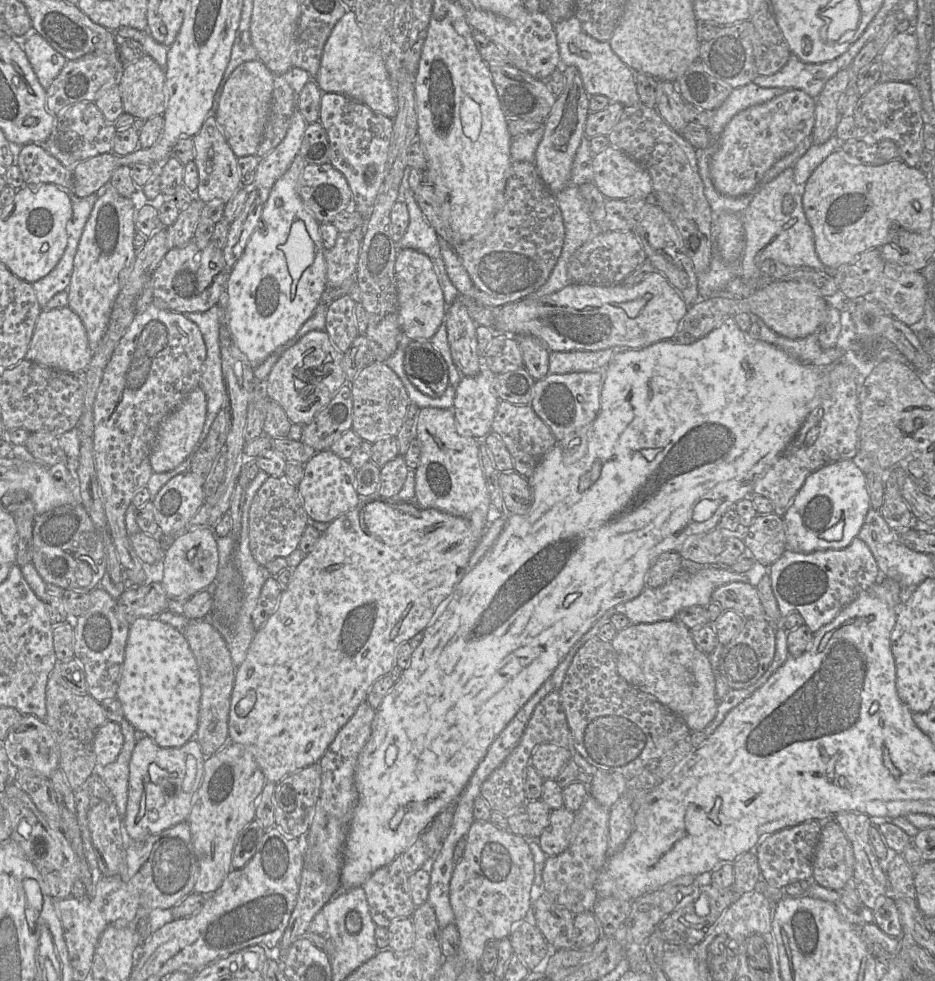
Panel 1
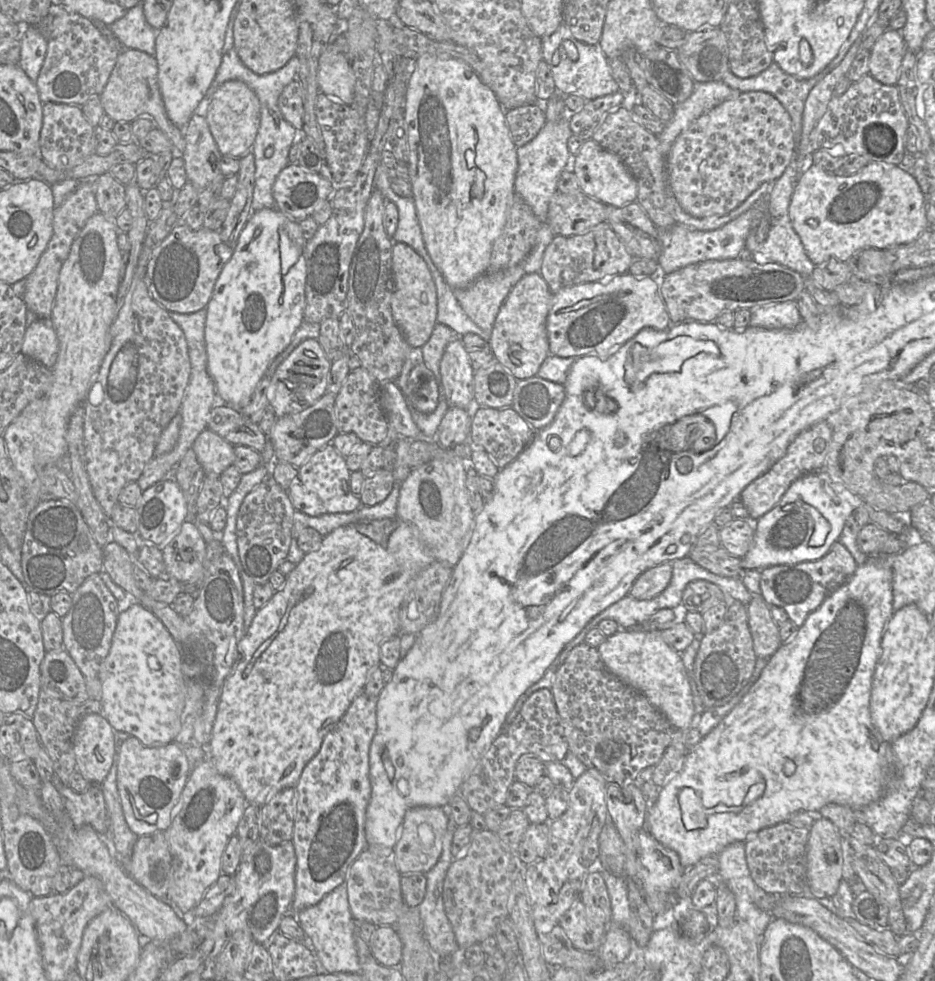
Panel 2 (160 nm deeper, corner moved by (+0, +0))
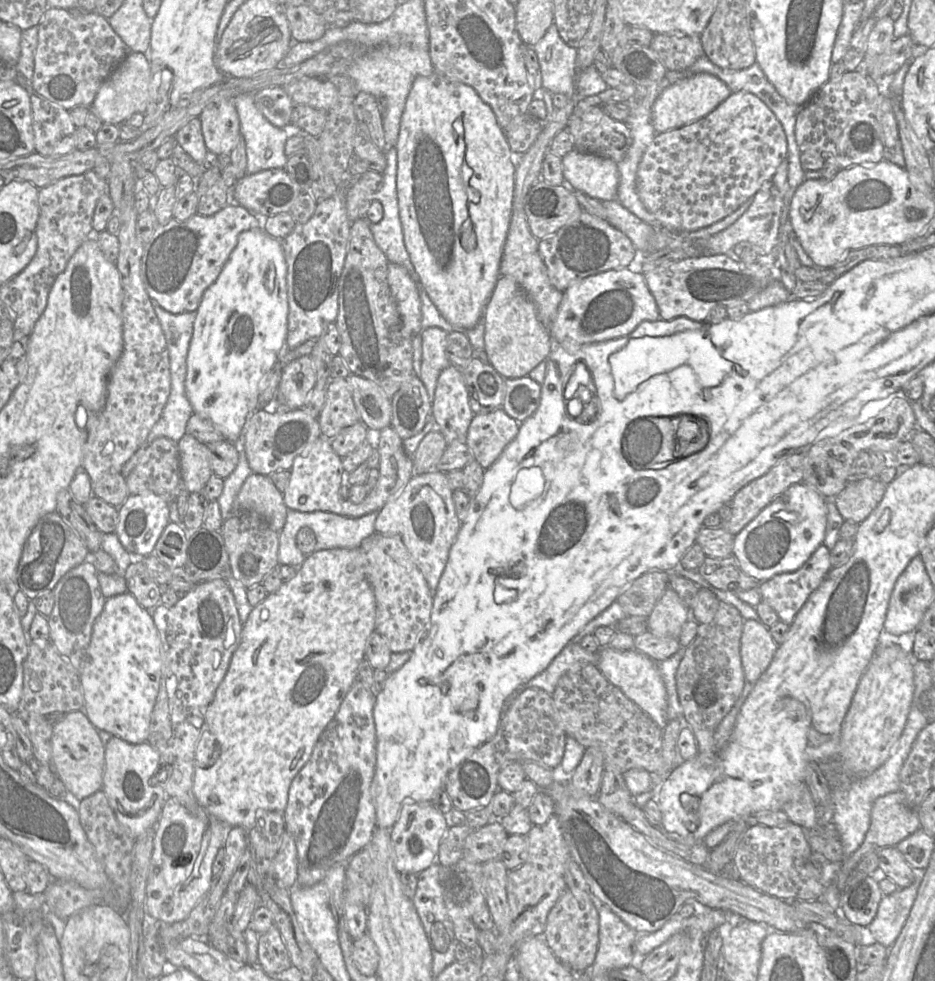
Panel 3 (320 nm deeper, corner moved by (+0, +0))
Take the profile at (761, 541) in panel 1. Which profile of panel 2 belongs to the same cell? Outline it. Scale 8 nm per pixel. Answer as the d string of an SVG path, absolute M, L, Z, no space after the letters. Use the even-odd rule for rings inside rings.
M750 516L734 519L728 525L720 528L720 546L730 554L742 559L752 545L757 520L752 519Z

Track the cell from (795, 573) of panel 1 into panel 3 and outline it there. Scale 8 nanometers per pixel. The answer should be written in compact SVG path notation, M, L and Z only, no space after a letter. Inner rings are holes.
M822 544L798 570L778 574L761 582L759 584L761 599L773 608L780 621L790 626L809 596L820 586L831 569L830 550Z

